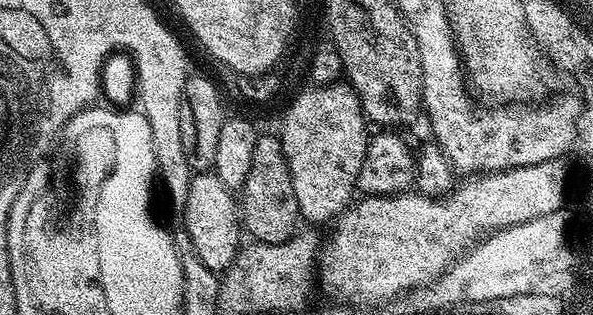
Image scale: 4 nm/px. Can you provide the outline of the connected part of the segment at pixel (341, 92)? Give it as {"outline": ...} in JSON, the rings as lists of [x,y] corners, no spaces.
{"outline":[[[348,82],[310,88],[295,96],[293,104],[286,109],[279,138],[287,157],[287,169],[291,169],[291,185],[295,185],[295,201],[299,201],[301,219],[325,223],[328,219],[336,220],[350,206],[357,191],[359,169],[363,169],[371,131],[368,131],[370,128],[359,97]]]}

